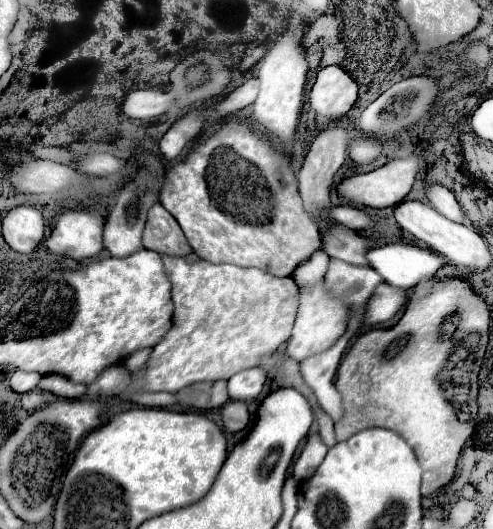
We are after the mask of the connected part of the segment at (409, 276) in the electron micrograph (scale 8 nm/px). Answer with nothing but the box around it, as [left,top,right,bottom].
[367,243,443,289]

